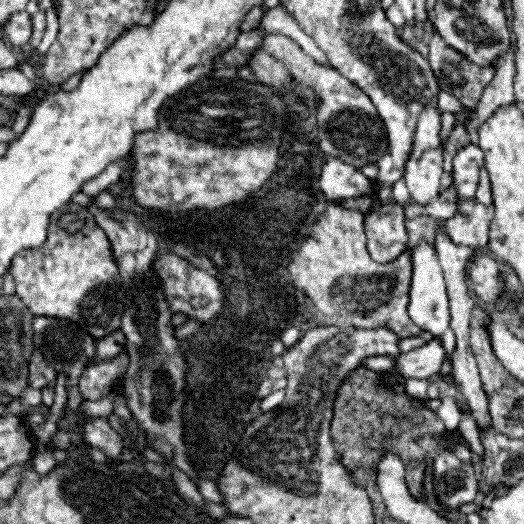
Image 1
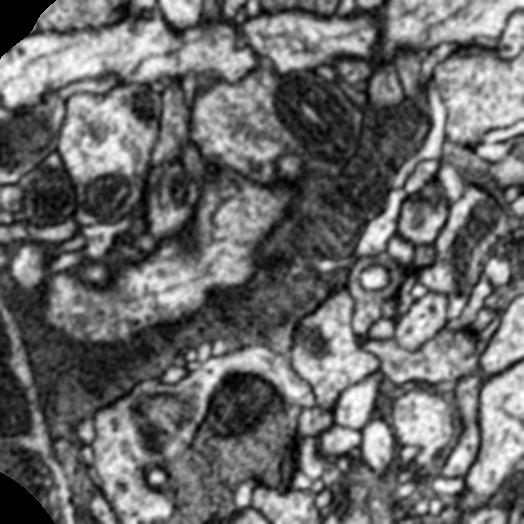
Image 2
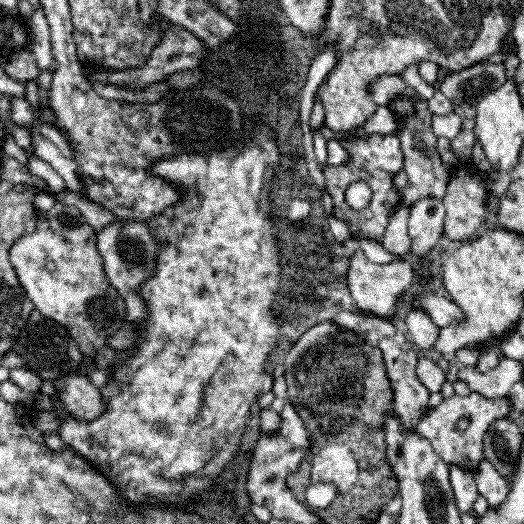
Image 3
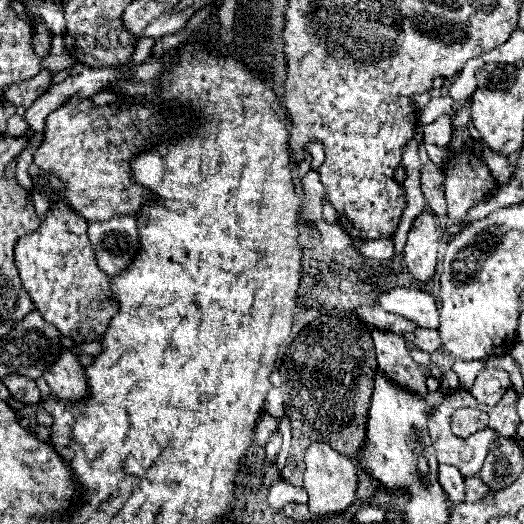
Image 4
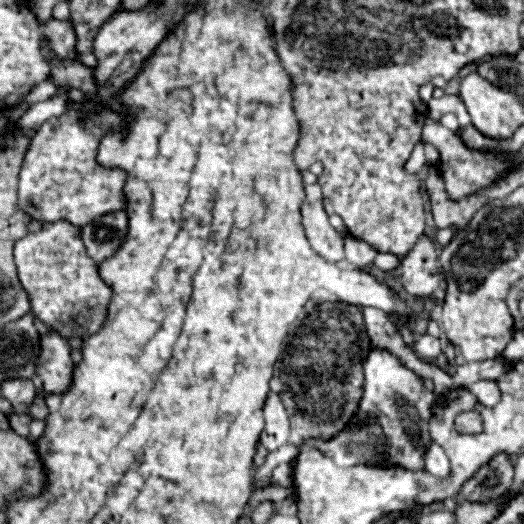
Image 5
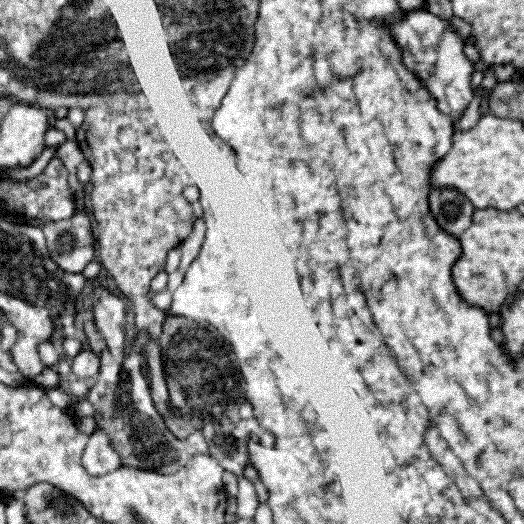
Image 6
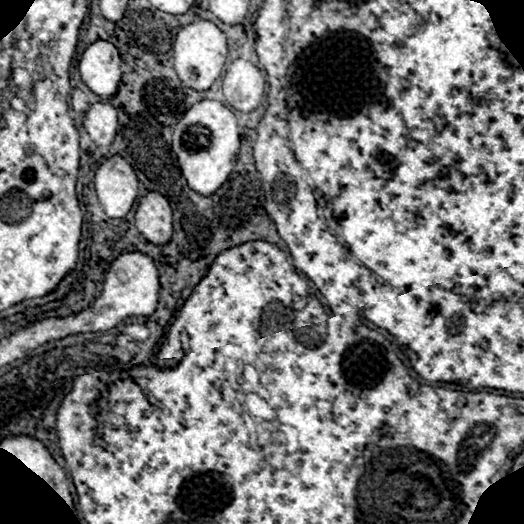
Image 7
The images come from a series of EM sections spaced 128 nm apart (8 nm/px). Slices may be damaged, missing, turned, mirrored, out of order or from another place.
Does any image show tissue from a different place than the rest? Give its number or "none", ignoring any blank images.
7

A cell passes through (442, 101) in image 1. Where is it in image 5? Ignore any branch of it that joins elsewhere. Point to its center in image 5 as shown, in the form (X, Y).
(465, 171)

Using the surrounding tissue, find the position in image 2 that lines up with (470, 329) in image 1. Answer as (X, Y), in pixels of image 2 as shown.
(377, 448)

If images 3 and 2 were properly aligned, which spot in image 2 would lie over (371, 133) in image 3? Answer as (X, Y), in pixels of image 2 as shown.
(429, 235)

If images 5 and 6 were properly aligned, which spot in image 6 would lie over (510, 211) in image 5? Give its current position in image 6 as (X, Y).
(13, 245)

